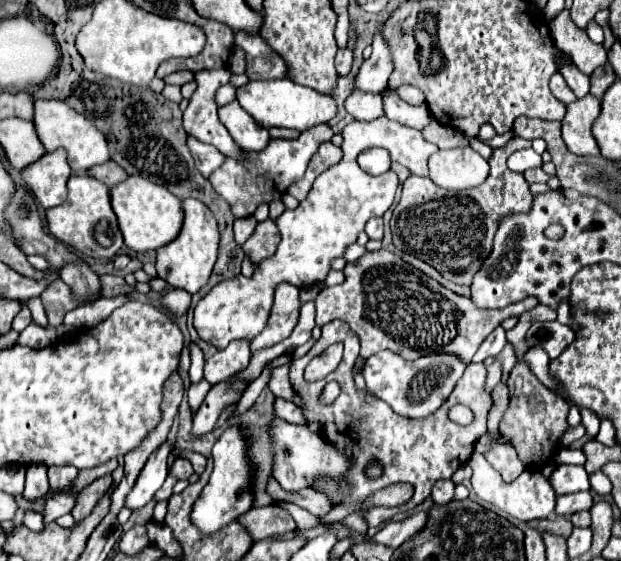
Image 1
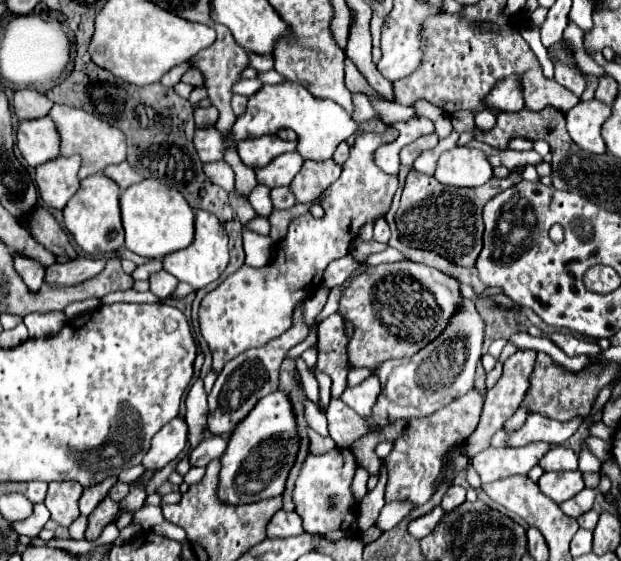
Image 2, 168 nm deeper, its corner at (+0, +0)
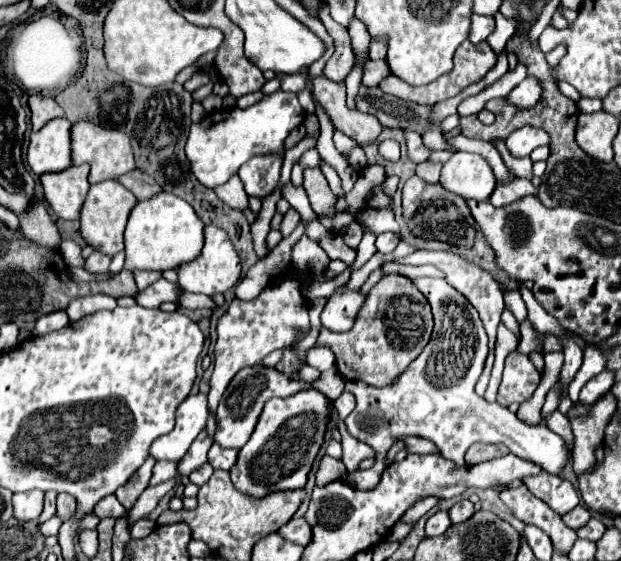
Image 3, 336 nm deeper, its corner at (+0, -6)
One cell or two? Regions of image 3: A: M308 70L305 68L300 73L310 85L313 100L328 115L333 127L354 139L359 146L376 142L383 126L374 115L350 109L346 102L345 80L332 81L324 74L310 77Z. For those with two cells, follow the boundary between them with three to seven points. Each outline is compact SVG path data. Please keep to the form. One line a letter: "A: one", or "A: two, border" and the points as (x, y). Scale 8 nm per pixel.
A: one

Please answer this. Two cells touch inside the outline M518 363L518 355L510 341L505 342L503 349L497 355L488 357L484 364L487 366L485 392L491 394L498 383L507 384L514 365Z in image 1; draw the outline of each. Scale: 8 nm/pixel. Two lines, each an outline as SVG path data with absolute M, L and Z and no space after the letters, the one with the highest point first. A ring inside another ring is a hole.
M510 341L505 342L503 349L500 350L500 353L488 357L484 361L484 364L485 366L490 366L492 363L496 362L501 365L502 376L500 381L503 384L507 384L514 365L518 363L518 355L516 355L516 351L514 351L514 347L512 347L512 343L510 343Z
M492 363L492 365L487 366L487 375L485 380L485 392L491 394L491 391L496 388L498 383L501 383L500 379L502 376L501 365Z

